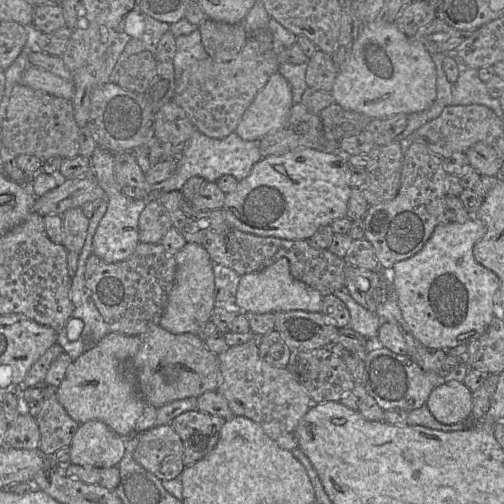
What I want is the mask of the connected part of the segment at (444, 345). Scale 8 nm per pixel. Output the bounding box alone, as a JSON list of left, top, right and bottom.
[393,216,500,350]

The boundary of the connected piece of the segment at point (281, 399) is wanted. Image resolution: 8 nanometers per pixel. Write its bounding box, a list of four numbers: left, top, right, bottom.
[216,339,316,451]

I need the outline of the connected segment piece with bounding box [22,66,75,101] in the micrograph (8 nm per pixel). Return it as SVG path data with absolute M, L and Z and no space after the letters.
M29 66L22 74L22 84L46 92L56 97L72 100L75 93L74 83L49 71Z

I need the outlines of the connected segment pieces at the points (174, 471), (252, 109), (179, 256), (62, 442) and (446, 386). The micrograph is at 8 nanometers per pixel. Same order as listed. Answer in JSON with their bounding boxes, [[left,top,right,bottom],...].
[[134,424,184,481],[235,72,292,141],[160,243,215,334],[36,387,80,456],[425,381,472,423]]

